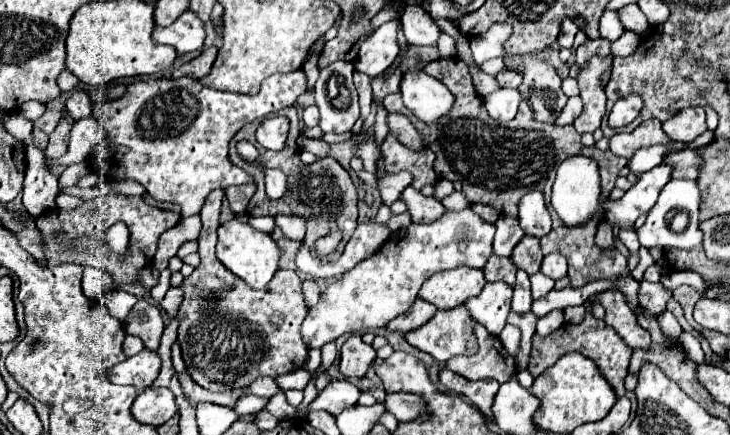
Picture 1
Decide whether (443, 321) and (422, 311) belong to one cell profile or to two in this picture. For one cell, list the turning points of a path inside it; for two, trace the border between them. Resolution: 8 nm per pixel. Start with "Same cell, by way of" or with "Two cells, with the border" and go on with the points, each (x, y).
Two cells, with the border (404, 334), (413, 331), (413, 329), (418, 329), (419, 327), (426, 325), (435, 316), (435, 313), (438, 310)

